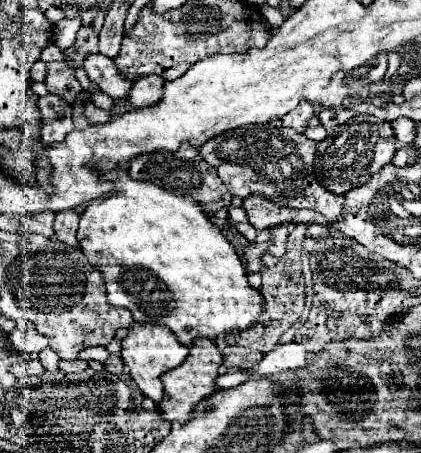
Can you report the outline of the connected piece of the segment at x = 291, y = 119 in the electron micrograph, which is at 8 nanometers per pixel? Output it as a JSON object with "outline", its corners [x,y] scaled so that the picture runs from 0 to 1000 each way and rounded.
{"outline":[[[717,223],[703,241],[694,241],[689,249],[679,249],[670,258],[670,276],[675,280],[694,280],[708,294],[727,289],[727,267],[746,254],[746,236],[732,223]]]}

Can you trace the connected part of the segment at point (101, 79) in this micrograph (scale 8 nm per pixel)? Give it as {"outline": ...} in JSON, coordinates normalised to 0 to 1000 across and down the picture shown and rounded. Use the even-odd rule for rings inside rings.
{"outline":[[[209,121],[209,130],[200,135],[200,157],[209,161],[214,179],[233,188],[238,201],[247,201],[252,210],[261,210],[266,219],[299,219],[309,196],[314,196],[314,179],[295,174],[271,135],[261,126],[247,121]]]}

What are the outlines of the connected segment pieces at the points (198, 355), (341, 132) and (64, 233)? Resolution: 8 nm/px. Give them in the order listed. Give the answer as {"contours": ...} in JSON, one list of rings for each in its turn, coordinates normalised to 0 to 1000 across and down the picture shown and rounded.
{"contours":[[[[466,744],[466,753],[456,753],[456,762],[451,762],[451,784],[442,788],[442,797],[432,806],[385,823],[385,832],[380,832],[390,845],[390,872],[371,898],[385,912],[385,925],[394,925],[404,934],[442,929],[456,916],[456,898],[466,898],[466,890],[475,890],[485,876],[508,868],[508,841],[518,832],[523,806],[527,806],[527,779],[508,762],[508,753]]],[[[841,258],[836,267],[808,276],[793,294],[784,294],[770,311],[755,316],[746,382],[770,417],[812,430],[841,413],[865,408],[888,382],[898,382],[912,364],[931,355],[936,338],[941,302],[931,294],[926,272],[912,272],[893,258]]],[[[157,461],[133,470],[133,488],[128,488],[128,510],[138,532],[166,541],[166,545],[185,545],[181,541],[181,510],[185,510],[185,488],[190,475],[176,461]]]]}

